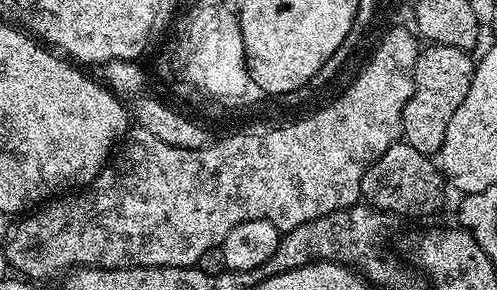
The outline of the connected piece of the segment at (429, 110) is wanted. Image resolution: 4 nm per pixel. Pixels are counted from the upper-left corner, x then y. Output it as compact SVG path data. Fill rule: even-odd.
M430 44L425 48L417 55L413 72L413 94L411 99L407 99L407 107L403 111L401 132L403 139L415 147L415 151L433 155L444 142L444 133L451 122L451 115L455 114L467 96L475 61L473 57L469 58L470 54L466 50L459 47Z

